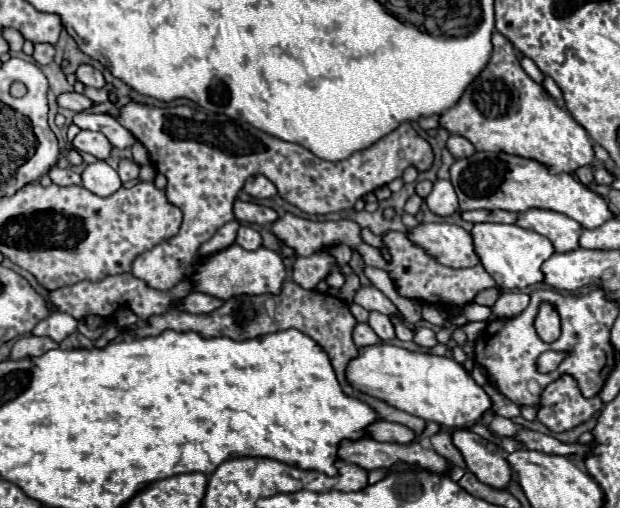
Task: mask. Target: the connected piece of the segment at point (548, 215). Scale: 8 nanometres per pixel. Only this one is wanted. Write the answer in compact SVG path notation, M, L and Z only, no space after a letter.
M530 209L522 213L516 225L548 237L556 253L568 253L568 251L578 249L580 247L578 239L584 229L574 219L556 211L546 211L546 209Z

